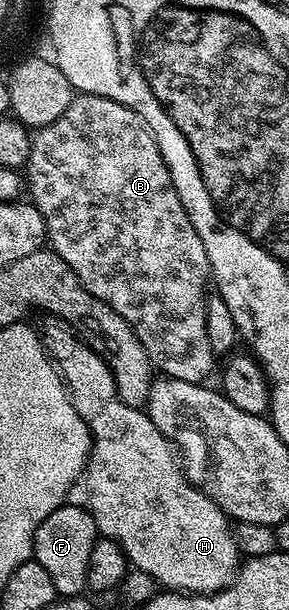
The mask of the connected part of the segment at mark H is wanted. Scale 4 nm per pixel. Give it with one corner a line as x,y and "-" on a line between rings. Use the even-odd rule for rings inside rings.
57,318
45,322
42,344
62,374
76,414
80,414
90,431
92,443
84,484
86,480
86,492
90,495
88,507
99,533
105,539
118,543
127,561
135,569
150,574
163,589
183,594
209,594
229,586
238,575
240,553
238,538
226,511
190,483
174,445
160,434
150,415
141,408
128,406
128,402
118,397
118,387
110,373
109,363
70,324

